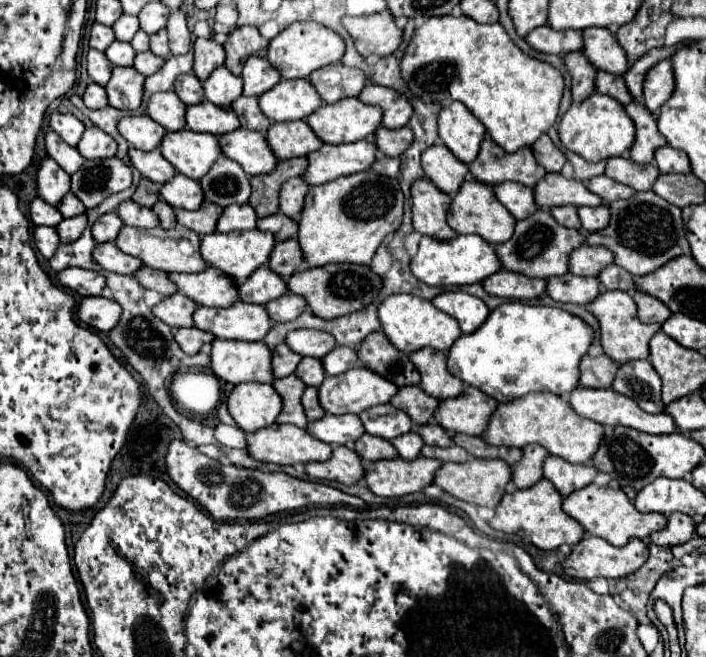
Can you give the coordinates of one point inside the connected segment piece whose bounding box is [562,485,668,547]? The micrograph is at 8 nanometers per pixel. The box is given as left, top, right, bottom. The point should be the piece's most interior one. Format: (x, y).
(605, 512)

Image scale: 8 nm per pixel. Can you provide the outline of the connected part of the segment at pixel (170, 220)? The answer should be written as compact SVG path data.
M156 201L156 205L152 207L152 211L158 215L162 229L172 229L176 225L174 209L170 205L166 205L166 201Z

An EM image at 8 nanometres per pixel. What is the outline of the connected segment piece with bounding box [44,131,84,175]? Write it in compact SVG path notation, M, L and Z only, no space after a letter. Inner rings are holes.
M48 131L44 139L46 139L48 157L52 157L68 175L76 173L84 165L84 157L78 153L78 149L70 147L62 139L58 139L54 131Z

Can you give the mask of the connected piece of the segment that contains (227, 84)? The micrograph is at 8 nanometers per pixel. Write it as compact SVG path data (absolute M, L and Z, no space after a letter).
M218 67L204 83L204 99L220 107L230 107L242 95L242 79L232 75L226 67Z

